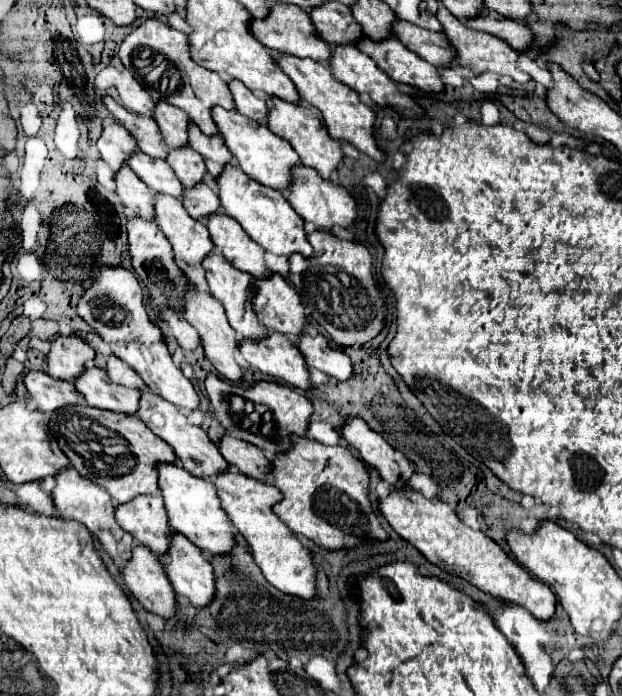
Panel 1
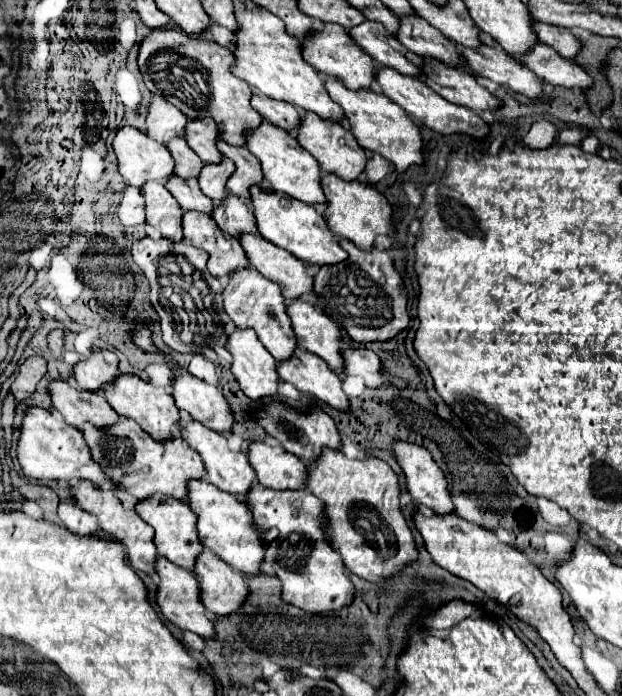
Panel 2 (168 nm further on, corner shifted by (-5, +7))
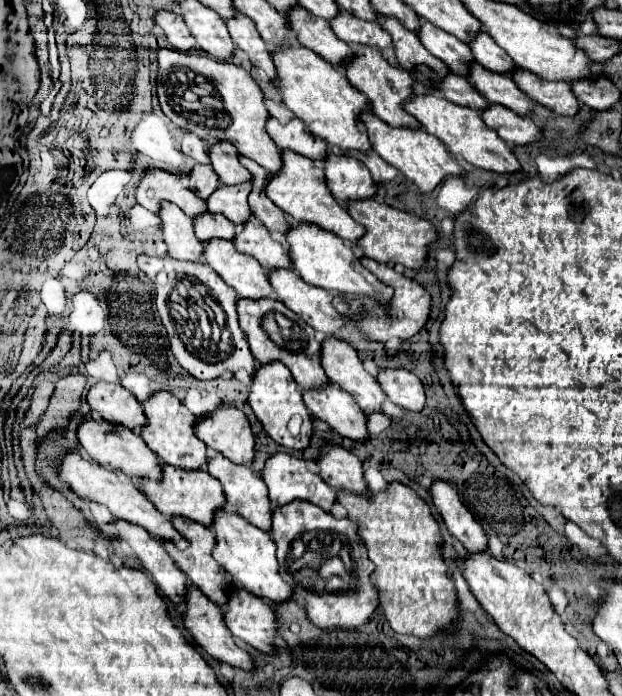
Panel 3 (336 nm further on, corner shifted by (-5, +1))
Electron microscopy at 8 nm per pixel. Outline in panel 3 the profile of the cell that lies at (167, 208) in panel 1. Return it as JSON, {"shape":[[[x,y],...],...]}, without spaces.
{"shape":[[[211,240],[205,244],[205,254],[203,260],[231,286],[237,290],[237,294],[241,298],[251,298],[251,300],[259,300],[259,298],[275,298],[275,292],[271,290],[271,282],[267,282],[267,270],[251,256],[241,254],[235,250],[233,242],[227,240]]]}

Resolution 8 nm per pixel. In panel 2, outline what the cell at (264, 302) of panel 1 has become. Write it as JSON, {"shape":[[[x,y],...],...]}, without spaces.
{"shape":[[[303,298],[291,300],[287,304],[287,316],[291,316],[291,326],[295,326],[295,338],[299,340],[299,346],[305,348],[305,350],[309,350],[309,352],[313,352],[313,354],[317,354],[317,356],[321,356],[333,370],[337,370],[341,374],[343,362],[341,362],[341,348],[337,344],[337,340],[341,336],[339,334],[339,326],[333,320],[329,320],[323,312],[315,310]]]}

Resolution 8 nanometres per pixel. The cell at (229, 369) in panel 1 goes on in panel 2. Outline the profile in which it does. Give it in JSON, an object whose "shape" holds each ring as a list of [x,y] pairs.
{"shape":[[[233,326],[227,334],[227,350],[233,356],[231,372],[251,400],[273,398],[277,394],[277,360],[265,350],[251,328]]]}

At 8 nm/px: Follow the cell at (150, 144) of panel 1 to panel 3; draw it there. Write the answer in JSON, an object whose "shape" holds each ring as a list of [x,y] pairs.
{"shape":[[[197,164],[189,176],[189,184],[191,184],[191,190],[195,190],[195,194],[199,194],[199,198],[203,200],[207,200],[219,188],[217,174],[209,164],[205,166]]]}

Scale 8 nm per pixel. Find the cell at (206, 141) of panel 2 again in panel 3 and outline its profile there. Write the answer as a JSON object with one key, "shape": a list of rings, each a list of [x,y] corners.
{"shape":[[[219,142],[219,144],[211,146],[209,158],[211,158],[211,166],[213,166],[215,174],[219,176],[221,184],[233,186],[233,184],[251,180],[251,172],[241,166],[239,152],[235,150],[233,144]]]}

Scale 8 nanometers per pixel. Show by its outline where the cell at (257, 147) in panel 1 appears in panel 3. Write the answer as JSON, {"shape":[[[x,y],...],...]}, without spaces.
{"shape":[[[291,150],[283,152],[283,170],[277,176],[271,176],[265,192],[271,198],[271,202],[275,206],[279,206],[291,218],[291,222],[315,224],[353,244],[363,236],[363,226],[359,222],[353,222],[353,218],[347,214],[347,210],[341,208],[341,204],[333,198],[333,194],[329,194],[329,190],[325,186],[323,164],[319,164],[311,158],[299,156]]]}

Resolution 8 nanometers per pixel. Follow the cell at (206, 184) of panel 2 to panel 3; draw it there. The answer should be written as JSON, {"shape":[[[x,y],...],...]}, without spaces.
{"shape":[[[251,182],[237,186],[221,186],[207,202],[209,212],[221,212],[233,224],[243,226],[243,222],[251,220],[251,208],[247,204],[249,192],[251,192]]]}

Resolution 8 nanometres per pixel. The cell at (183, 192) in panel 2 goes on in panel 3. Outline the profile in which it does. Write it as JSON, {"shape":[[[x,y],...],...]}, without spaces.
{"shape":[[[201,214],[199,218],[195,218],[195,236],[201,242],[209,242],[209,240],[235,240],[235,224],[231,220],[227,220],[223,214]]]}

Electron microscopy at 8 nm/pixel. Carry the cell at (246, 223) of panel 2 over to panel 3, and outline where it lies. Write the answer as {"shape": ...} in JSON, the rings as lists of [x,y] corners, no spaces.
{"shape":[[[253,220],[247,222],[247,224],[243,226],[243,230],[235,236],[233,244],[235,244],[235,248],[237,248],[239,252],[255,256],[255,258],[259,260],[259,264],[265,266],[265,270],[277,270],[277,268],[289,268],[289,270],[293,270],[291,258],[287,258],[287,242],[283,242],[283,240],[279,240],[279,238],[271,238],[271,232],[269,232],[261,222],[257,222],[257,220],[255,220],[255,222],[253,222]]]}

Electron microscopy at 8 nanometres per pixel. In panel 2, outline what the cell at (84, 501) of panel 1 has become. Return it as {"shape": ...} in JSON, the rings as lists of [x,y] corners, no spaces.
{"shape":[[[89,480],[85,482],[77,482],[69,488],[69,492],[73,494],[73,502],[83,508],[85,512],[93,514],[95,518],[99,518],[99,528],[103,532],[107,532],[109,536],[113,536],[117,542],[121,542],[125,548],[127,548],[127,558],[129,558],[129,564],[135,568],[135,570],[141,570],[141,572],[153,572],[153,562],[157,558],[157,550],[155,550],[155,544],[153,544],[153,528],[143,522],[135,510],[127,510],[121,500],[115,496],[113,490],[103,490],[103,488],[95,488]]]}

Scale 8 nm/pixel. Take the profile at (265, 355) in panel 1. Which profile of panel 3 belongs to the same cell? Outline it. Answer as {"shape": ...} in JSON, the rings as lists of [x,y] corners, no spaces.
{"shape":[[[329,384],[319,390],[305,390],[303,400],[311,414],[329,424],[329,428],[335,430],[341,438],[355,442],[369,440],[367,418],[363,410],[357,406],[351,394],[347,394],[339,386]]]}

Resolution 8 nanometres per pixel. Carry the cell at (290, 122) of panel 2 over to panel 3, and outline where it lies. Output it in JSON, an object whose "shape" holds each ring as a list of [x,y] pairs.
{"shape":[[[269,118],[267,132],[281,152],[291,150],[311,160],[321,160],[327,156],[327,144],[321,138],[315,138],[315,134],[311,134],[297,118],[289,124],[281,124],[277,118]]]}

